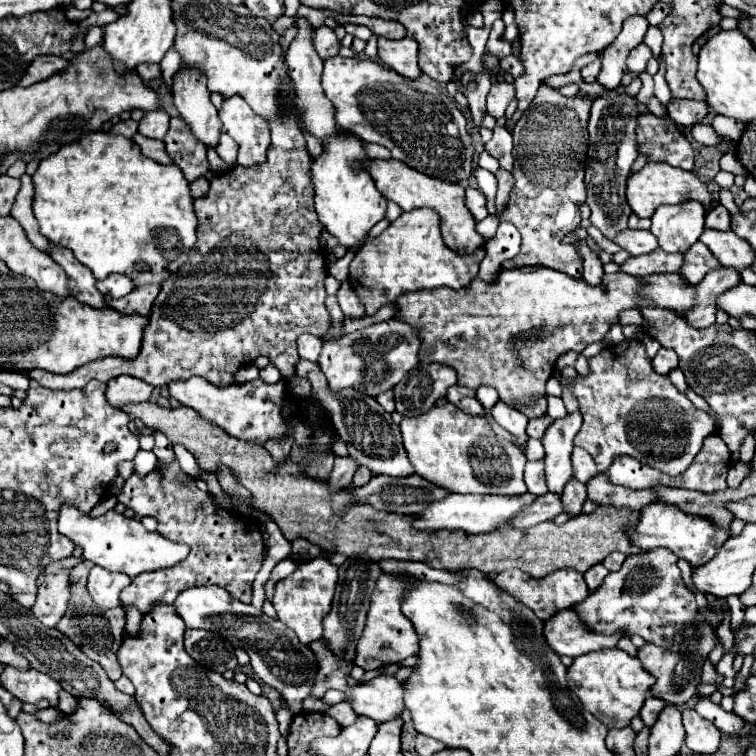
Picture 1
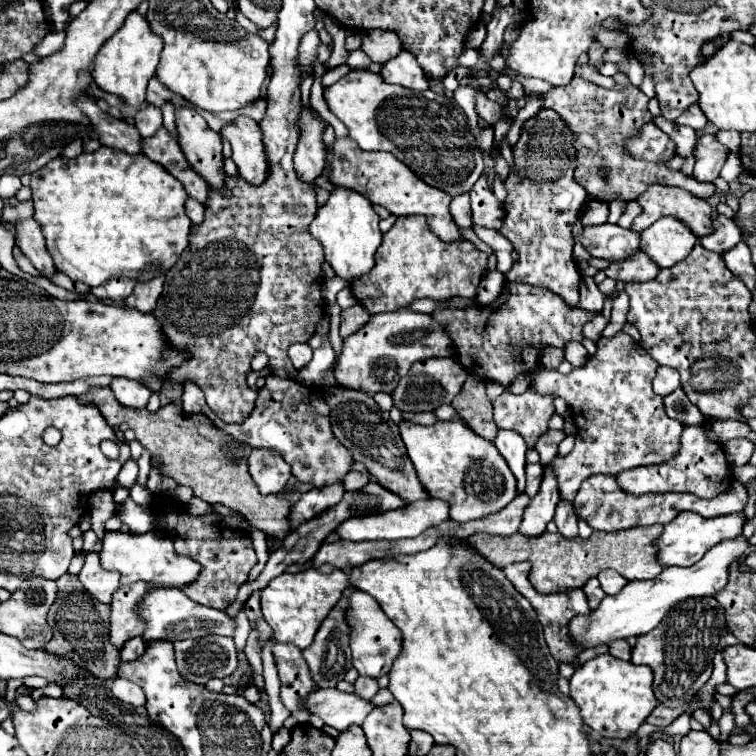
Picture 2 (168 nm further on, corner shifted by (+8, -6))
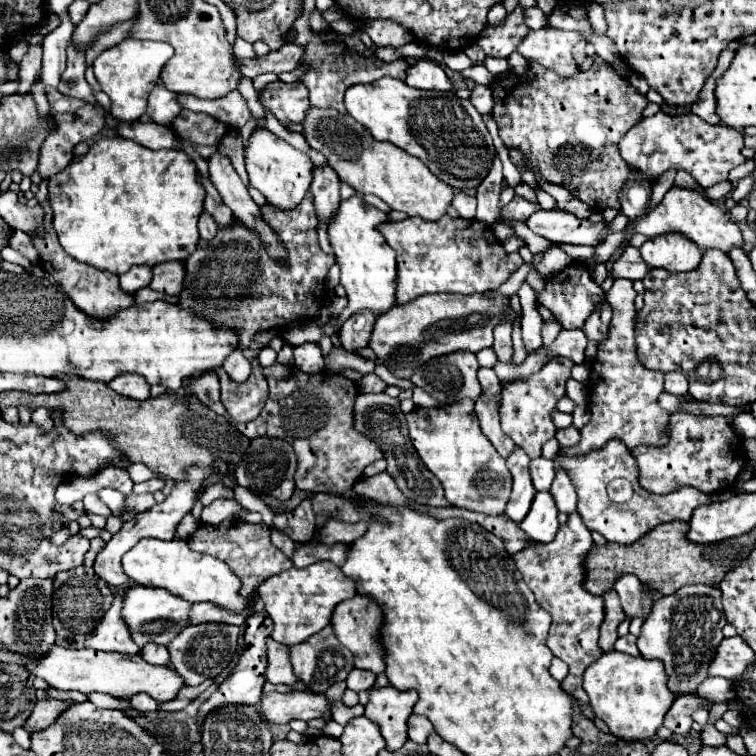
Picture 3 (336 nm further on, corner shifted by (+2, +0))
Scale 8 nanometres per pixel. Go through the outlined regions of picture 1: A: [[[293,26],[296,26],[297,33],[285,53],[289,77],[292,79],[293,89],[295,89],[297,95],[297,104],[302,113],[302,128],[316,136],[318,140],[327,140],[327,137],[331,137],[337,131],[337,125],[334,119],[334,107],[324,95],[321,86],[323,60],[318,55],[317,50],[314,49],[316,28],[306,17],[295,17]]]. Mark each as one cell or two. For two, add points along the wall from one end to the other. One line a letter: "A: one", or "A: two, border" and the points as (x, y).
A: one

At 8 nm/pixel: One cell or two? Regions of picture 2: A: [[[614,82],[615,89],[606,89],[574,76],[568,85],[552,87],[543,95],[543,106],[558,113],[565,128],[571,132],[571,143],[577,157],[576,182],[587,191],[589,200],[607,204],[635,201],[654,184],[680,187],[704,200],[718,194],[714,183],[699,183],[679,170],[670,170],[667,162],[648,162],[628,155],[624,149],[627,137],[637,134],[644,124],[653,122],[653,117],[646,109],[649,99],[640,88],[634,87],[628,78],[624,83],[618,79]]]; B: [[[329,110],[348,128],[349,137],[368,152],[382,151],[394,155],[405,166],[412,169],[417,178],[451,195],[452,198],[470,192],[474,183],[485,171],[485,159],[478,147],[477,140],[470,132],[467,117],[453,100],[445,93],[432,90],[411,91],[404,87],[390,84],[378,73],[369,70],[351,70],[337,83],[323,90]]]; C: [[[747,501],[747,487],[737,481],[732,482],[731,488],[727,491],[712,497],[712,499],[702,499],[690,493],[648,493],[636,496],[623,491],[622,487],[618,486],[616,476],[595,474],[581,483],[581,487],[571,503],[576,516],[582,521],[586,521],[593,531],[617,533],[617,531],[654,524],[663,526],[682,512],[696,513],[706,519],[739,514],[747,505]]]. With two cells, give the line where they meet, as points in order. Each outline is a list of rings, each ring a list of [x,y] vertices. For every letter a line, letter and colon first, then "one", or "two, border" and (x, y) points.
A: one
B: one
C: one

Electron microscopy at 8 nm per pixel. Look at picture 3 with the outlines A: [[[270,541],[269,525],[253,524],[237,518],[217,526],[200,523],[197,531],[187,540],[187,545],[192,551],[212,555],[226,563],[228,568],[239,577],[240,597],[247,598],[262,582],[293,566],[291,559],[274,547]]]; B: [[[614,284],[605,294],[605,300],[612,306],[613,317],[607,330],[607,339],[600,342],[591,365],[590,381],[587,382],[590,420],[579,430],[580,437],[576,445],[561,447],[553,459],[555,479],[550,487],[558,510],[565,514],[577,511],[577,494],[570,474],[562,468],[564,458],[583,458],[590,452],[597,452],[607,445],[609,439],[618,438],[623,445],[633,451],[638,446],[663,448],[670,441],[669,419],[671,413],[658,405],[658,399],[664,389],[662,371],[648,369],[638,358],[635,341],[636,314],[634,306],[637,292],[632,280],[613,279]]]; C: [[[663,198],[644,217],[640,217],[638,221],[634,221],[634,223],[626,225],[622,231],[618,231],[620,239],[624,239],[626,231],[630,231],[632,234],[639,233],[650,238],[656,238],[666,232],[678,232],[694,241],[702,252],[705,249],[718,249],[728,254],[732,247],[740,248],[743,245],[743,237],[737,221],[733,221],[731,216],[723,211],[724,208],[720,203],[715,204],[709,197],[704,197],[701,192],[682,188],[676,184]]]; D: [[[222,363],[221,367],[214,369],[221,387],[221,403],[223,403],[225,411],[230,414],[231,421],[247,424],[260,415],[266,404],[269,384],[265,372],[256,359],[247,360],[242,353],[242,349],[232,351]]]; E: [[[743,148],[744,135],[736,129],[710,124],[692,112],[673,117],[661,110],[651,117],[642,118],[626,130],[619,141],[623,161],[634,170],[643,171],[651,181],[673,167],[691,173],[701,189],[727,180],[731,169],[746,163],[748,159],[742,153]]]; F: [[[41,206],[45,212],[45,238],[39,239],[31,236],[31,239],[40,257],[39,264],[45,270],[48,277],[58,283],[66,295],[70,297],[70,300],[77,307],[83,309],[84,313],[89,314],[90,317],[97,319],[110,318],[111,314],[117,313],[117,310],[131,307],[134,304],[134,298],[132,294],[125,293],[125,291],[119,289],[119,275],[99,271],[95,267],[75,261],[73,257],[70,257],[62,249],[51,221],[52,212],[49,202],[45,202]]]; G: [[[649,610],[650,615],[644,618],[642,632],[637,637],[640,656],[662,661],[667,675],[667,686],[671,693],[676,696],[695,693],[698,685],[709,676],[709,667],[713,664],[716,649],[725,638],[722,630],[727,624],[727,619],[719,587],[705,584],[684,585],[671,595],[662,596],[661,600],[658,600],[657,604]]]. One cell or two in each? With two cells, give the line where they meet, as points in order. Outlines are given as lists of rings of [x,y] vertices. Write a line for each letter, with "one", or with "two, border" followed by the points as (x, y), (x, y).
A: one
B: one
C: one
D: two, border (249, 361), (251, 371), (241, 382), (231, 378), (221, 367)
E: one
F: one
G: one

